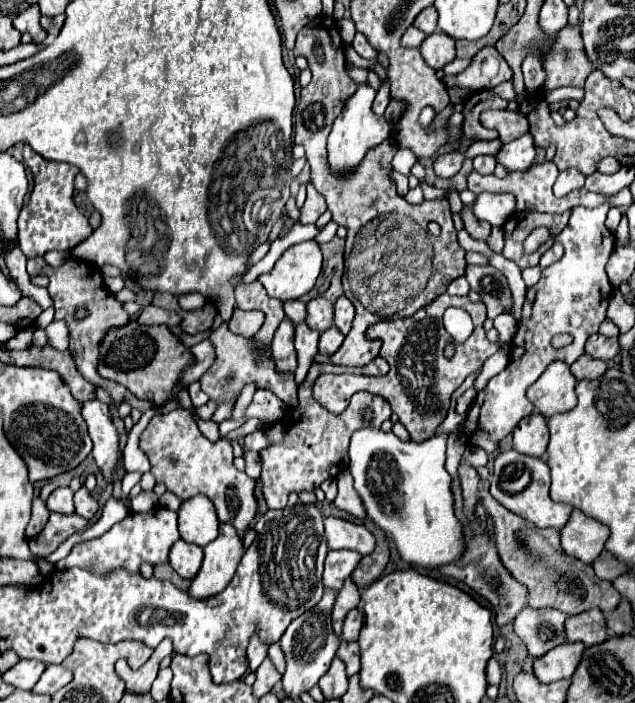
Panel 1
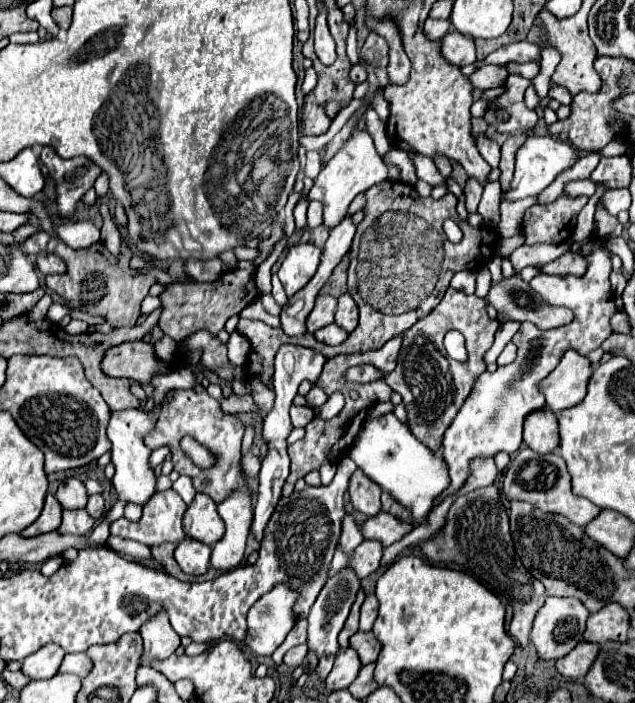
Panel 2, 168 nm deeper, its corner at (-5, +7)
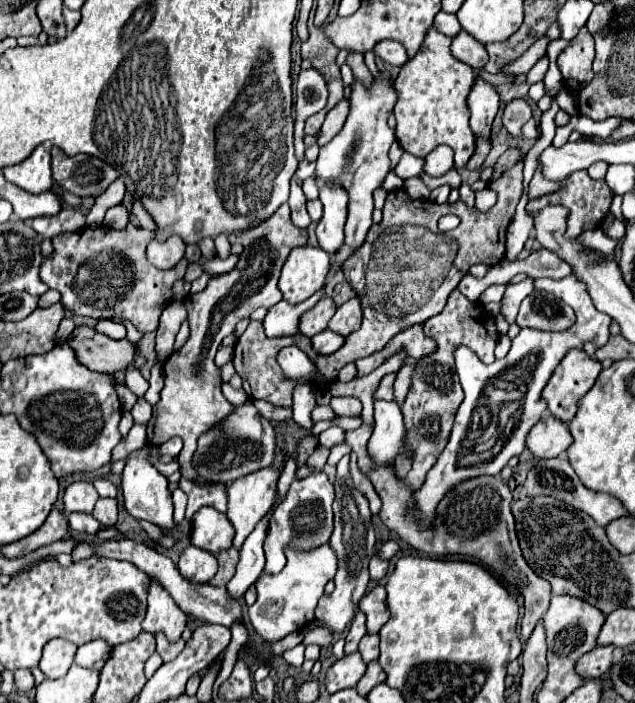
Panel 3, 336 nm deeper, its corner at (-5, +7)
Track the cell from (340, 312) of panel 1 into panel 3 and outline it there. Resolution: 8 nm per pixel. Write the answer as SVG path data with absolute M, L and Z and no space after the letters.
M354 296L346 304L342 304L336 314L332 316L328 328L340 336L348 336L352 330L356 330L362 322L362 308L360 308L360 298Z

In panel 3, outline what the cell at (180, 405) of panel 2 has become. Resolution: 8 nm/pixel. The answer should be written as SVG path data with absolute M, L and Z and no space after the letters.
M282 204L276 214L268 220L260 222L254 228L242 232L242 254L234 270L226 274L214 276L206 290L190 296L186 300L188 320L190 320L190 338L188 342L176 350L164 364L166 384L160 394L160 402L154 406L152 420L148 422L148 444L166 442L172 436L180 436L184 440L184 448L178 456L180 472L184 478L194 480L198 484L206 484L204 478L196 476L192 468L192 454L196 452L196 440L208 428L218 424L228 412L232 412L232 404L222 394L222 376L220 368L214 364L214 356L226 336L230 336L236 324L242 318L248 318L256 308L272 308L282 300L282 292L278 290L280 270L288 258L288 254L296 246L306 246L308 232L296 228L290 222L290 208Z

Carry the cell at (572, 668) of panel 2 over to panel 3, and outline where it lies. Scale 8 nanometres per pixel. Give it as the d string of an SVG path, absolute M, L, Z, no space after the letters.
M596 646L592 652L584 654L578 664L576 664L576 672L580 676L584 676L586 680L590 678L600 678L602 674L606 674L612 664L614 664L614 646Z

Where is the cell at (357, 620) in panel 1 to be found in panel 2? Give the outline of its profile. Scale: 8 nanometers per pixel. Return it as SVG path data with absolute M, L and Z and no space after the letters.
M374 594L366 596L362 608L360 608L360 630L368 632L376 620L376 612L378 612L378 600Z

